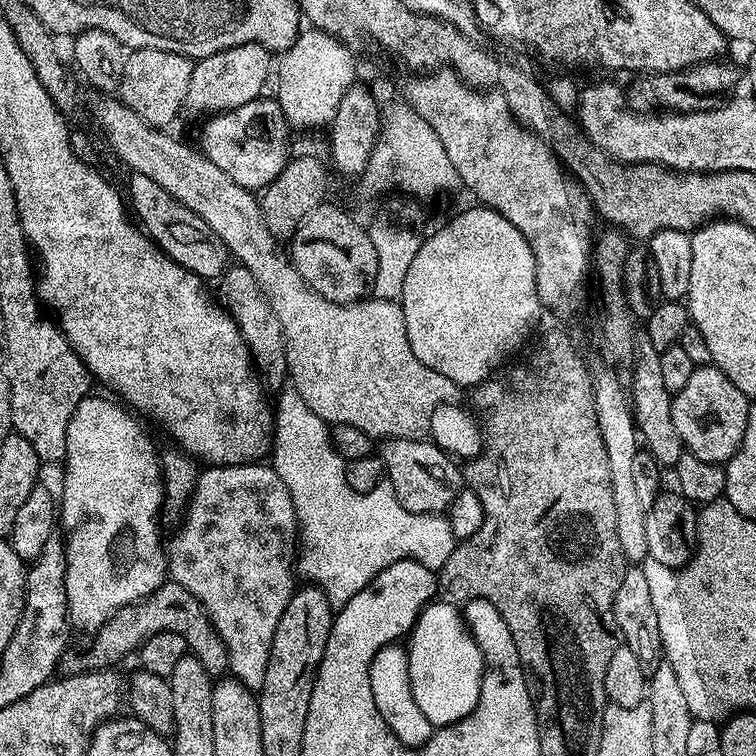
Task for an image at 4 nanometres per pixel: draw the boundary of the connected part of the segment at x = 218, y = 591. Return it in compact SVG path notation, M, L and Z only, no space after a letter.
M264 462L208 466L199 473L196 488L192 492L192 499L189 500L182 519L184 519L184 525L181 526L180 533L173 538L172 545L169 543L166 548L167 575L170 577L171 583L190 590L190 594L203 606L204 613L210 618L218 638L222 638L222 642L226 646L231 675L240 683L245 684L247 688L259 690L266 678L266 666L270 658L274 630L278 630L278 618L282 618L282 610L286 610L293 592L298 587L298 521L294 502L290 498L290 490L286 490L282 478L278 478L276 471Z

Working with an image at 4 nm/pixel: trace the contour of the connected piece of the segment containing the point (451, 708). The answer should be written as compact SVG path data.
M431 601L420 612L413 623L408 639L408 669L410 670L411 689L414 700L434 728L456 724L468 717L477 705L481 692L481 678L484 676L484 656L481 654L476 640L471 636L459 607L451 601Z

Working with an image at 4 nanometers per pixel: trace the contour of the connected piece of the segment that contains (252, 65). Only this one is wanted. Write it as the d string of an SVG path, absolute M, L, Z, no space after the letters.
M243 44L234 46L230 50L222 50L218 54L210 54L206 58L195 61L192 65L192 77L188 87L187 107L196 112L208 112L207 114L219 114L243 109L243 104L248 104L264 88L268 80L268 71L274 68L273 57L262 45Z

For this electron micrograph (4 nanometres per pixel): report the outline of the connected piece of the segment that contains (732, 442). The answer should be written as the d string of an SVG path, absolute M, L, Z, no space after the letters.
M697 366L686 386L672 397L674 430L683 447L702 458L702 462L727 465L742 442L742 434L746 434L749 403L750 397L742 394L722 370L714 366Z

